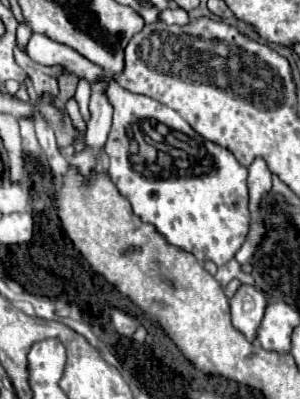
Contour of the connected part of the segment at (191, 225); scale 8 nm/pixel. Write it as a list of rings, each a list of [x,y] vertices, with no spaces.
[[[33,33],[27,45],[27,55],[39,65],[49,65],[49,67],[59,65],[67,73],[77,75],[79,79],[87,79],[91,85],[97,81],[107,83],[105,95],[113,105],[113,125],[105,143],[105,155],[109,159],[107,175],[117,185],[119,193],[131,203],[133,213],[143,223],[151,223],[169,245],[195,255],[199,263],[213,261],[215,265],[225,265],[229,259],[233,259],[235,251],[247,239],[247,233],[251,227],[251,213],[249,213],[249,193],[247,193],[247,169],[237,163],[231,151],[211,141],[205,141],[203,149],[213,159],[213,171],[207,171],[207,173],[203,171],[203,175],[187,175],[185,179],[183,177],[175,177],[175,179],[145,177],[137,173],[133,169],[133,163],[129,161],[127,127],[141,119],[155,119],[157,123],[163,123],[173,131],[181,131],[185,135],[195,137],[197,133],[189,127],[189,123],[175,109],[169,109],[167,105],[151,97],[125,91],[113,75],[109,75],[105,69],[101,69],[93,61],[79,55],[69,45],[63,45],[45,35]]]

